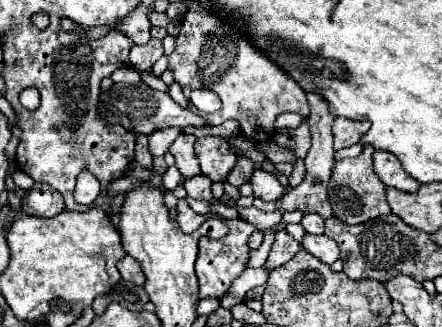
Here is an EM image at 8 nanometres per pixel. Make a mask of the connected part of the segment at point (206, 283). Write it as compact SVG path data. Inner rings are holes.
M240 218L236 220L224 220L228 230L228 236L220 238L220 240L212 240L212 238L200 238L200 252L198 252L198 260L196 260L196 276L198 276L198 284L200 284L200 298L222 298L232 280L238 278L248 262L248 238L254 232L254 226L250 222L244 222Z

